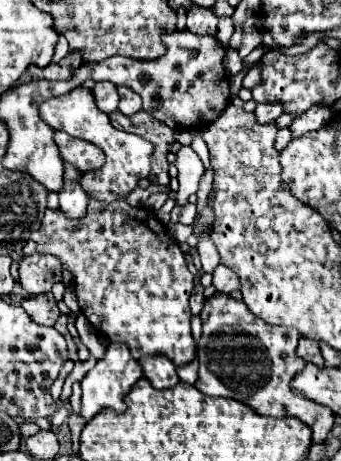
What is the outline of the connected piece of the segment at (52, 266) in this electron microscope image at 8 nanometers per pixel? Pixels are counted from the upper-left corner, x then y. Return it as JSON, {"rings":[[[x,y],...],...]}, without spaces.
{"rings":[[[31,254],[19,264],[21,286],[31,294],[49,294],[55,282],[61,282],[61,262],[51,254]]]}

